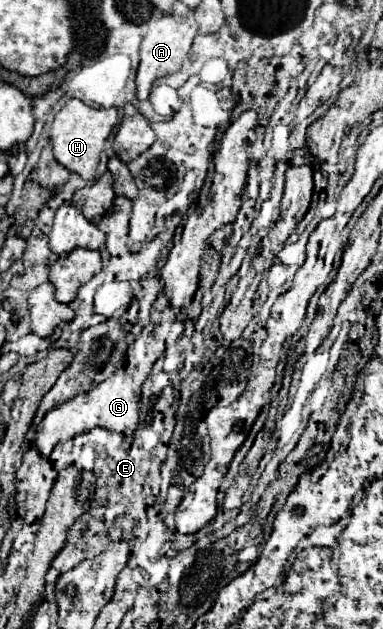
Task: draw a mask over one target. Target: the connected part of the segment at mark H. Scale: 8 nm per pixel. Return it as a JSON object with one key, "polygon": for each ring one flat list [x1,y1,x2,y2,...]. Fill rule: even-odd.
{"polygon":[[71,99,57,115,55,121,51,123,49,129,49,139,53,145,53,155,55,159,71,173,77,173,79,177,83,177,85,181,95,179,95,169,99,163,99,155,103,151,105,139,109,137,109,133,113,131,113,127,117,125,117,109,93,109,89,105,85,105,79,99]]}

